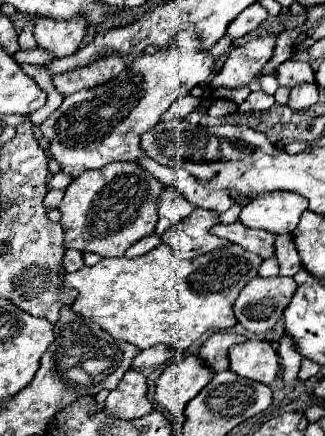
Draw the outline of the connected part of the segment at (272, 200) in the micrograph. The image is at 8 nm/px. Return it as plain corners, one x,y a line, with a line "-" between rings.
288,191
260,193
242,209
240,223
252,229
264,229
276,235
292,233
300,215
308,209
306,199

